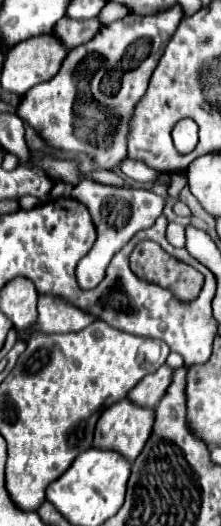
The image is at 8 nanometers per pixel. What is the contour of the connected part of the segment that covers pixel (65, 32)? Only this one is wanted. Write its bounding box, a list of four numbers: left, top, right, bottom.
[54,17,100,49]

